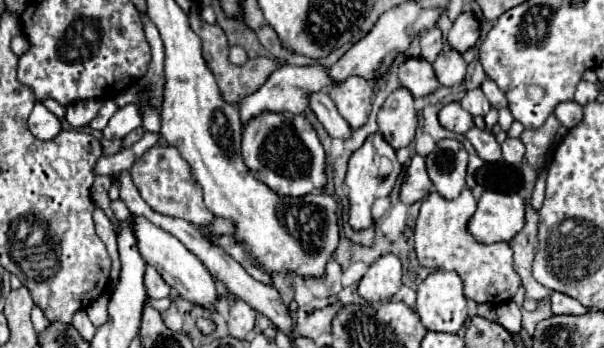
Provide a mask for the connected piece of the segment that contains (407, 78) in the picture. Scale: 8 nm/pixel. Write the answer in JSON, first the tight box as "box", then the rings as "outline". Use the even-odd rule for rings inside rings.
{"box":[398,59,440,99],"outline":[[[406,59],[400,65],[398,77],[400,77],[402,87],[406,87],[414,99],[426,97],[440,87],[440,83],[436,81],[432,65],[424,59]]]}

